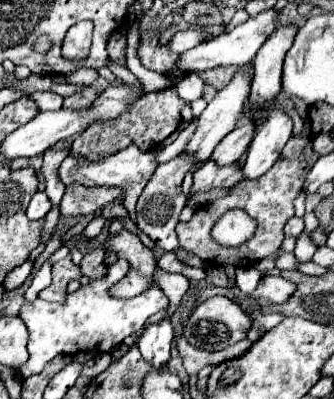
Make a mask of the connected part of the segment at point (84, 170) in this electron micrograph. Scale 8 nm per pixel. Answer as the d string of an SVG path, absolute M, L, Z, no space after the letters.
M129 146L121 152L115 152L113 156L103 158L101 162L91 162L91 160L77 160L73 156L67 156L61 166L59 166L59 178L63 184L73 184L79 182L83 186L109 186L109 188L119 188L123 192L121 200L123 206L127 208L127 212L131 214L131 218L135 218L135 204L143 192L143 188L147 186L147 180L151 180L155 168L157 168L157 156L159 150L149 150L143 152L137 146Z

